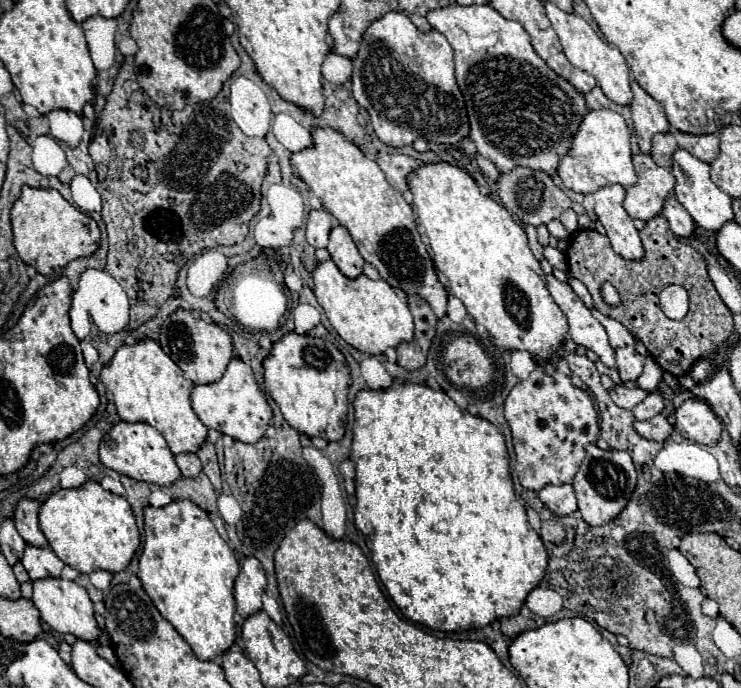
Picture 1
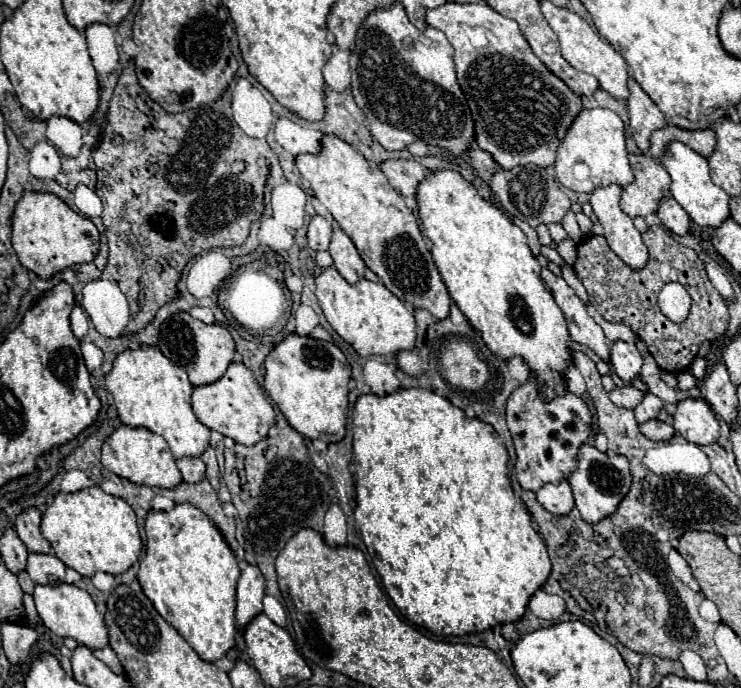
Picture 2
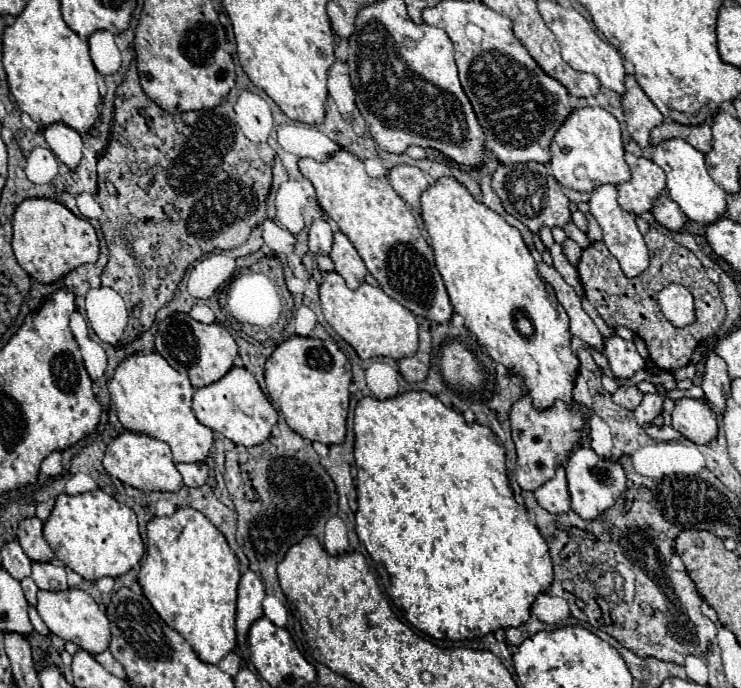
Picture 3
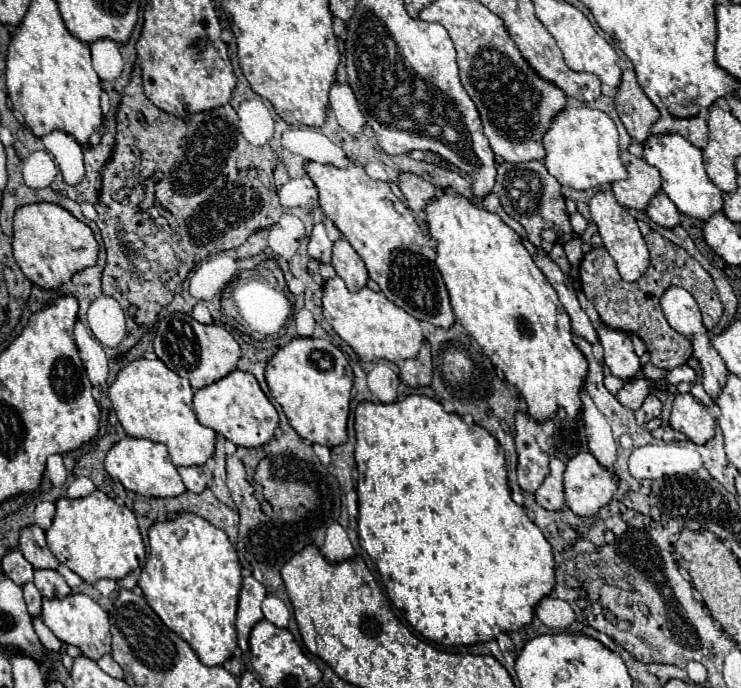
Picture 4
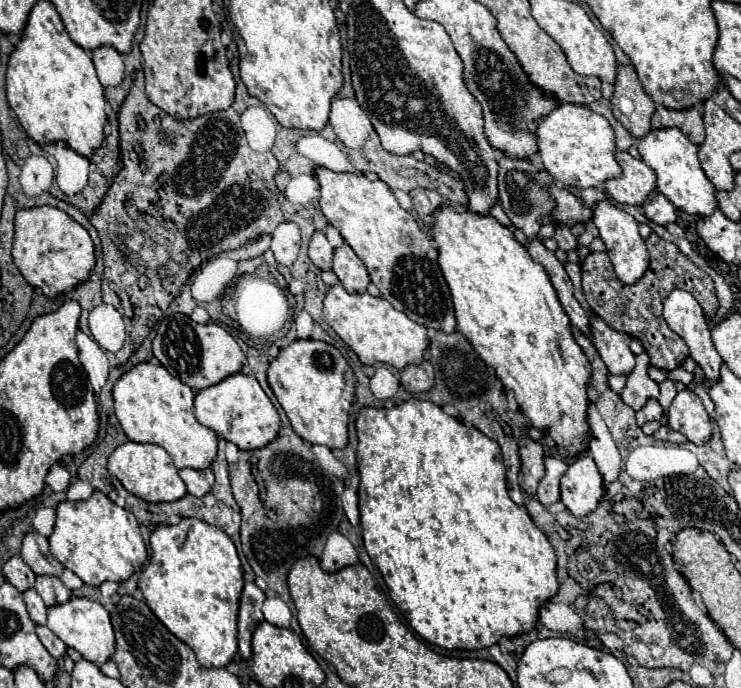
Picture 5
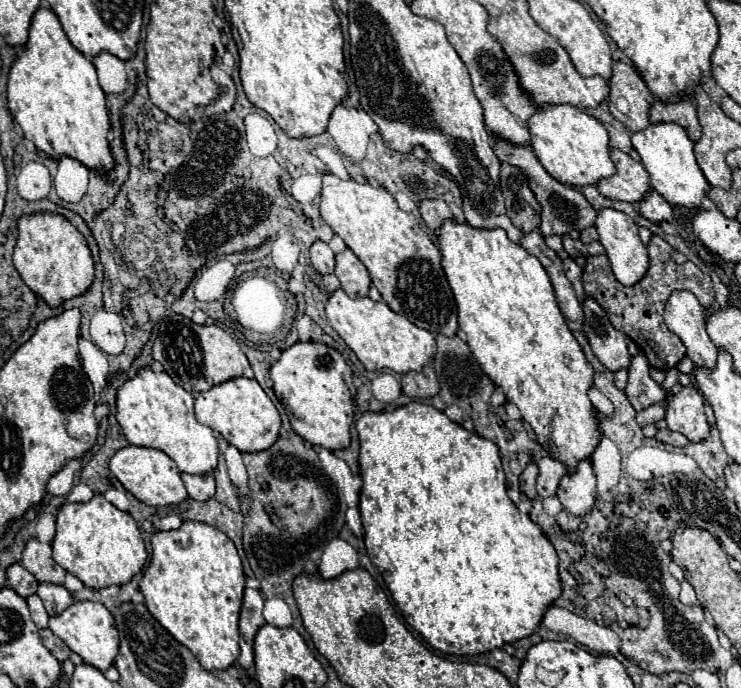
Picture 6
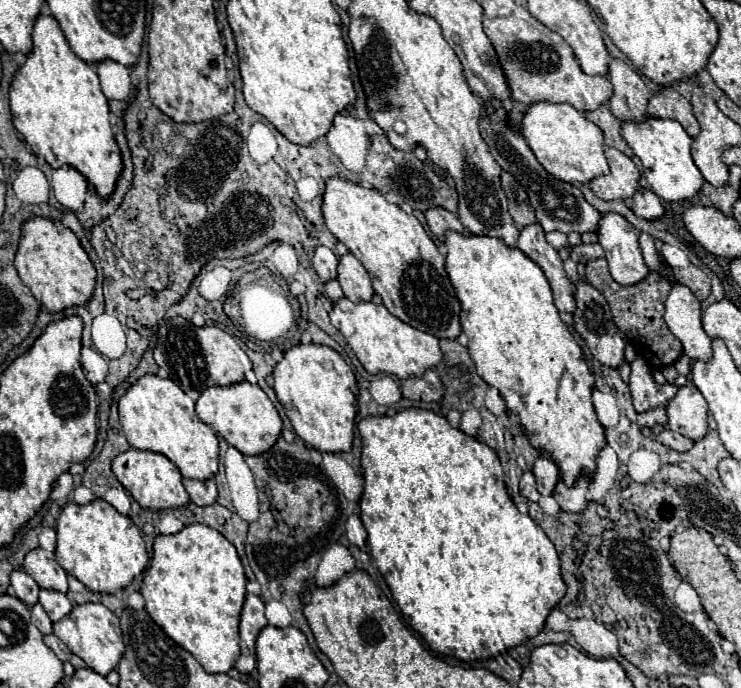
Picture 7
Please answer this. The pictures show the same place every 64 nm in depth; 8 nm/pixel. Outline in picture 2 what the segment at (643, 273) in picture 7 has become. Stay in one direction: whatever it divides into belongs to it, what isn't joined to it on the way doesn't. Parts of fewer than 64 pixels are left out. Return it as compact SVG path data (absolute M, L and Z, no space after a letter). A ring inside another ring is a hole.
M610 184L596 188L592 192L592 210L598 222L604 228L604 238L608 240L610 250L632 270L640 270L648 262L648 248L642 242L640 232L634 228L634 222L618 206L622 188Z

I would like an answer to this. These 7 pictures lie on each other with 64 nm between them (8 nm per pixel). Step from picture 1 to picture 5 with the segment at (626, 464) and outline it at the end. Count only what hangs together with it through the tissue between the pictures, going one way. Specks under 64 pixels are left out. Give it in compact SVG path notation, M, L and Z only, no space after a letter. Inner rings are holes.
M584 454L576 458L560 480L560 500L574 516L590 514L604 496L602 476L594 460Z

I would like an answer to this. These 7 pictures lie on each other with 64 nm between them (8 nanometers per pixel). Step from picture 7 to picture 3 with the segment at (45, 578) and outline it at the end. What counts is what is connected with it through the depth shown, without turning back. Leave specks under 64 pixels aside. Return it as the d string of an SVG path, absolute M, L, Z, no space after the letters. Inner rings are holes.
M36 518L22 520L20 528L18 528L18 542L20 542L24 554L32 562L52 562L54 560L54 552L42 536L42 522L40 520L36 520Z

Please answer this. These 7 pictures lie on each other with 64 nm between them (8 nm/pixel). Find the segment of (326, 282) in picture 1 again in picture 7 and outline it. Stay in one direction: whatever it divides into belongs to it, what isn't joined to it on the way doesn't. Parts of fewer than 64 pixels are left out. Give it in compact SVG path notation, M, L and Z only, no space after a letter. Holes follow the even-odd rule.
M340 298L338 302L334 302L330 322L342 332L360 364L370 374L394 374L400 380L406 380L410 376L418 378L428 368L436 368L444 358L436 336L420 332L410 324L404 324L402 320L392 316L384 308L384 304L374 302L354 304L348 298Z

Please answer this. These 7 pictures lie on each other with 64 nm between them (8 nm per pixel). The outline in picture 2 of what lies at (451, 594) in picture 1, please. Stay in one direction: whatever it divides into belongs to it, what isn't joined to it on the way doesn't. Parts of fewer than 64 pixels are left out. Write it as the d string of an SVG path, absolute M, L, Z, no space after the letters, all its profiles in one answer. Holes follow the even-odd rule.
M400 388L388 396L364 394L358 398L354 406L354 464L356 464L356 530L362 536L368 554L372 556L372 564L378 570L386 594L392 598L402 616L428 632L446 638L446 636L464 636L484 632L498 624L518 622L524 618L528 600L538 592L550 572L552 564L548 558L548 550L540 534L532 528L530 514L522 500L514 498L510 478L508 478L508 452L502 438L490 424L480 422L478 418L466 418L464 410L456 408L450 400L438 396L432 390L424 388Z

